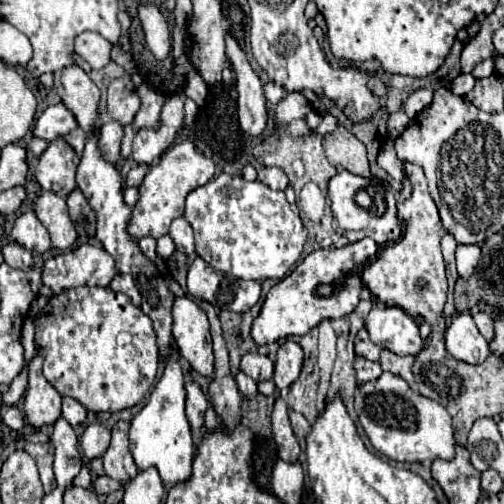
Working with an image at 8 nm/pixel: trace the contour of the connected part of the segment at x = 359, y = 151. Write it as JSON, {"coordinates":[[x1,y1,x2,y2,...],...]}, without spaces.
{"coordinates":[[337,126,335,132,325,134,323,148,325,148,327,160,335,168,343,168,363,178,371,178,365,144,357,140,345,126]]}

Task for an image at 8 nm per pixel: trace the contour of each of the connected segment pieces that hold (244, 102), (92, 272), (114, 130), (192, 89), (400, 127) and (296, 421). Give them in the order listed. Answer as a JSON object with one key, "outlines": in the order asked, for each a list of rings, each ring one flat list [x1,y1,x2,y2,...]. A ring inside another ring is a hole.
{"outlines":[[[227,34,227,58,231,62,231,68,235,72,235,86,239,92,239,124,241,130,259,136,265,130,267,124,267,106,263,96,263,84,255,70,251,68,243,48,237,44,237,40]],[[81,244,67,254,59,254,43,262,41,276,43,282,55,292,61,294,67,288,75,286,109,286,117,274,113,258,97,246]],[[105,122,99,128,99,148,107,162,115,164,119,160,119,146,123,138,123,126,119,122]],[[191,70,191,72,187,74,185,94,187,94,189,98,193,98,199,106,203,106,203,100,207,100,209,88,207,88,207,82,201,78,201,74,197,74,197,70]],[[403,110,393,112,393,114,389,116,389,120,387,120,387,132,389,132,389,136,397,138,397,136,407,128,409,122,411,122,411,120,407,118,407,114,405,114]],[[289,412,289,418,291,418,291,426,293,426,293,432,295,436,299,438,307,438,309,436,309,430,311,430,311,424,305,420,305,416,297,414,297,412]]]}

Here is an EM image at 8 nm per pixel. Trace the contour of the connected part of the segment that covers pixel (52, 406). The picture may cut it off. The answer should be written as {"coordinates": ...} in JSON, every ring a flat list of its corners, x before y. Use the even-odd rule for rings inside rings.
{"coordinates":[[35,356,29,362,29,386,23,402,25,422,35,428,55,424,57,418,61,416,61,400,63,400,61,394,45,380,41,364,43,364,41,356]]}

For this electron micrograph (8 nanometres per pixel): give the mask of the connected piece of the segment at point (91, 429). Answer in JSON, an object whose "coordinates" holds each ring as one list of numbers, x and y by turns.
{"coordinates":[[89,424,79,440,83,454,93,460,105,454,105,450,109,448,111,442,111,432,103,426,103,424]]}

